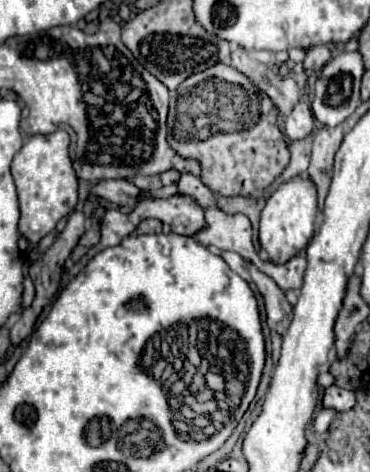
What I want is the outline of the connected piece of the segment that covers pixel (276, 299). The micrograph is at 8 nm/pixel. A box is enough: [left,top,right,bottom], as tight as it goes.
[244,260,292,334]

